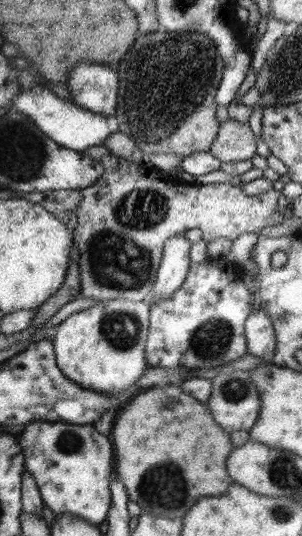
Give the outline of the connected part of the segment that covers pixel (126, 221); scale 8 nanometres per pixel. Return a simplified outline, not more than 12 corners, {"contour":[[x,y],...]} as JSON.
{"contour":[[111,153],[73,232],[82,297],[150,301],[165,242],[284,220],[275,194]]}

